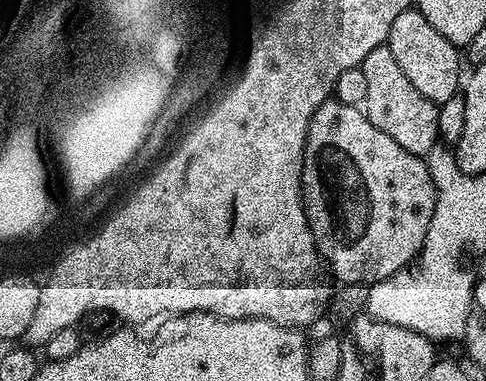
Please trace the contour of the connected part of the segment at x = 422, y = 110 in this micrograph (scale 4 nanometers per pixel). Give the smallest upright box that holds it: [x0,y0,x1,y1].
[359,44,440,156]

